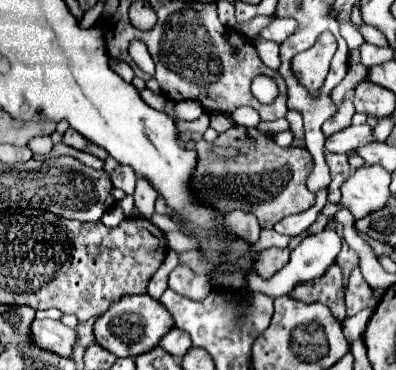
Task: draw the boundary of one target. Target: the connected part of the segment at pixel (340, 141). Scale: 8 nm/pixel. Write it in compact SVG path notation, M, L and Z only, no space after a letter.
M361 124L361 126L347 126L345 130L333 134L327 138L325 142L325 150L327 152L335 152L335 154L347 154L353 148L365 146L373 140L371 134L371 126L369 124Z

